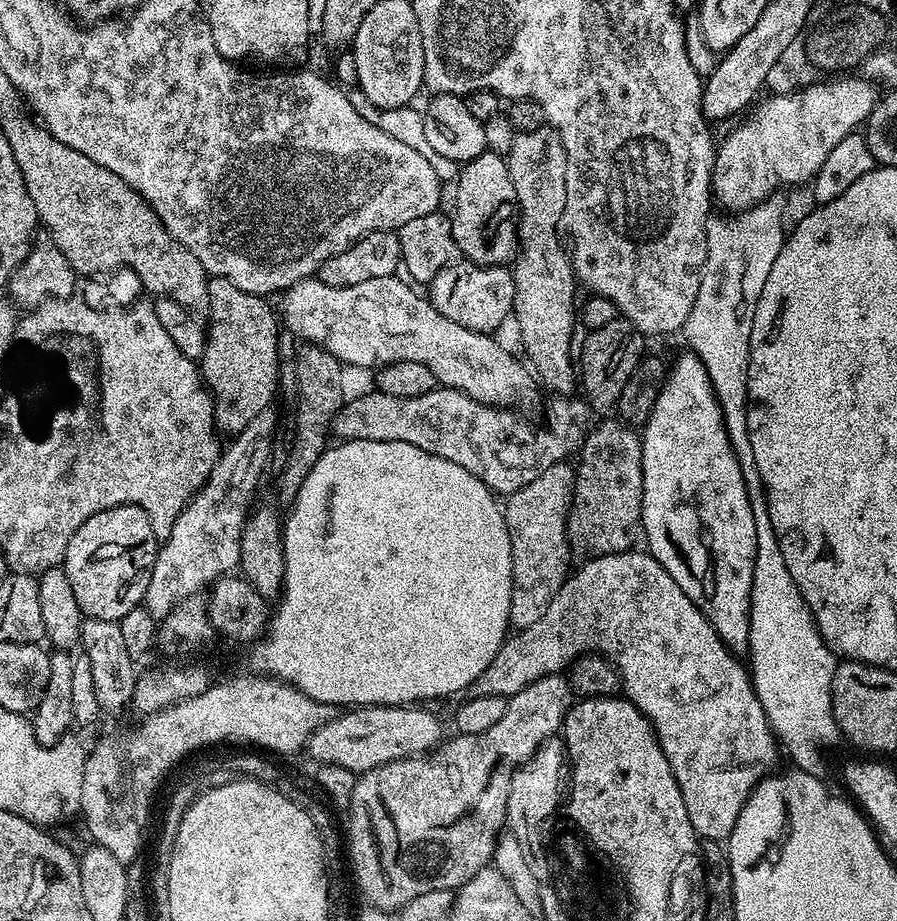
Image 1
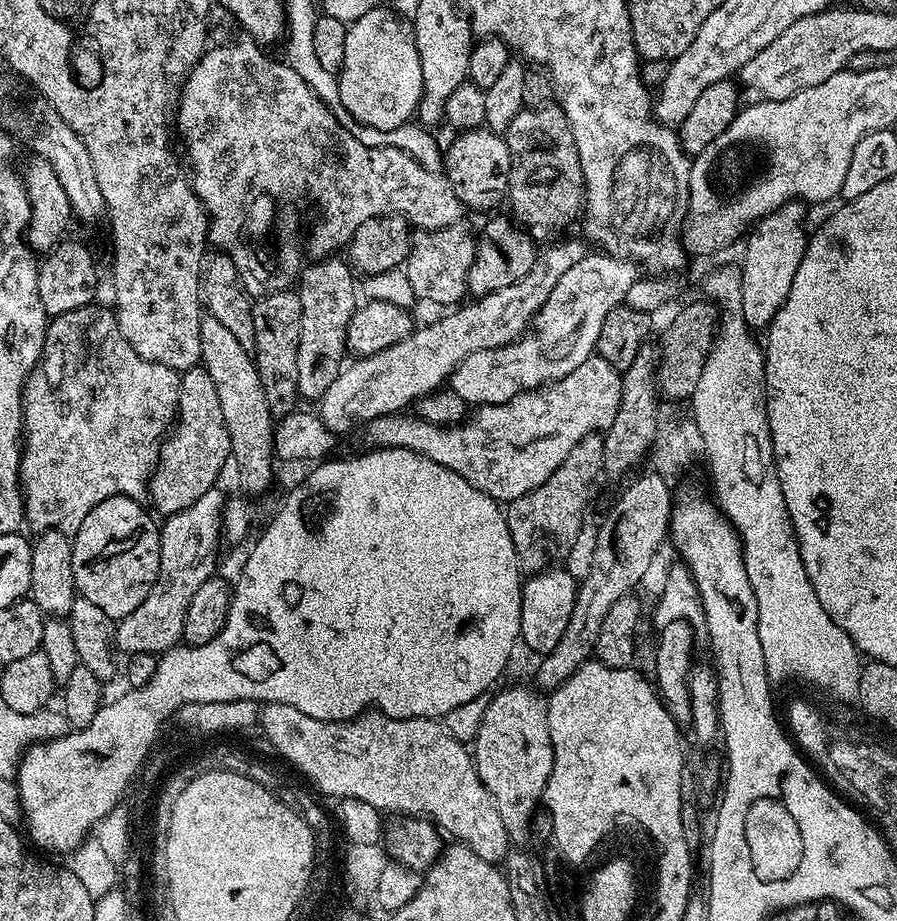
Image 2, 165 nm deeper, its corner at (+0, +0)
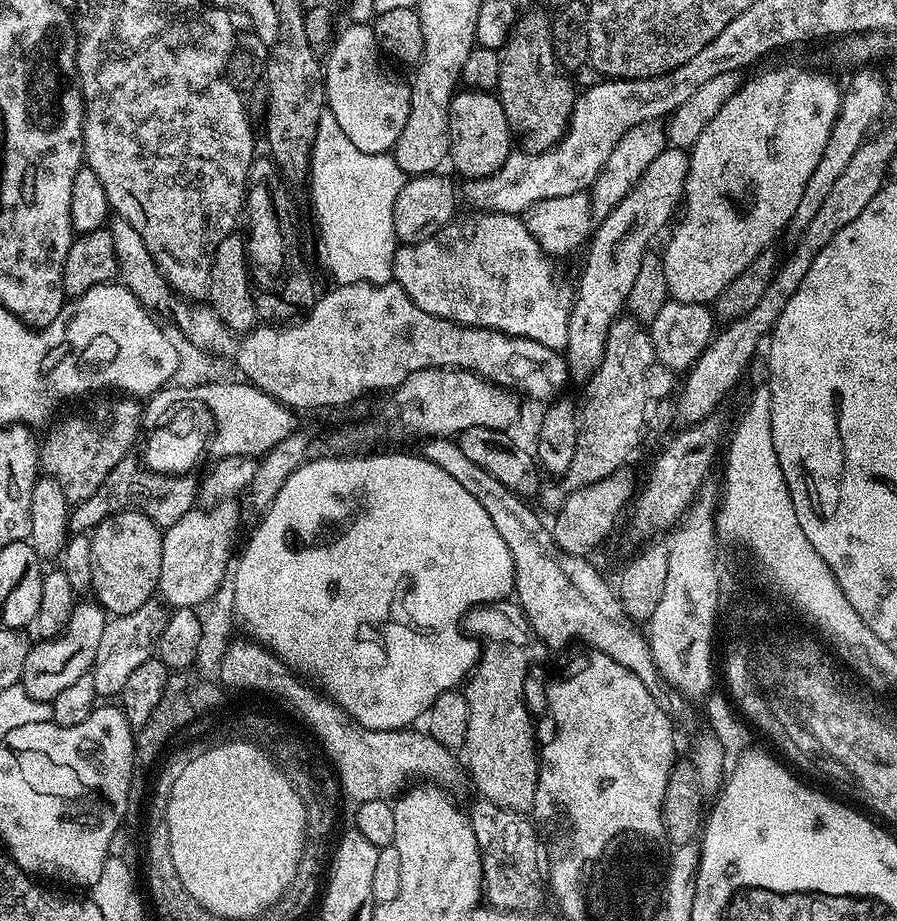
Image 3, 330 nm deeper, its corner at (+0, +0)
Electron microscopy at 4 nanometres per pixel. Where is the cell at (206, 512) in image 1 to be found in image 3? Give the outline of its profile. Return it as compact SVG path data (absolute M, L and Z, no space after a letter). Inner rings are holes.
M149 602L138 606L138 610L125 616L112 616L105 623L102 630L102 642L98 646L98 654L94 658L90 673L94 678L94 690L97 697L119 697L130 674L134 674L135 668L142 666L142 662L153 659L168 617L169 613L163 603Z

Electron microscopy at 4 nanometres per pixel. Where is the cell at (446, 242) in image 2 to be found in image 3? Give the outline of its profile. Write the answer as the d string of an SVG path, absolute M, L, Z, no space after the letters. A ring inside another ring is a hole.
M478 211L468 215L472 216L453 219L426 242L400 244L392 280L426 314L564 350L574 292L560 288L553 257L542 250L519 215Z

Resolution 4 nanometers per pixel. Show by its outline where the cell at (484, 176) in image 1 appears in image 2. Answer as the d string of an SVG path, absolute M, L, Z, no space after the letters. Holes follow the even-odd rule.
M483 126L461 131L457 136L460 137L446 148L443 175L448 177L450 186L454 186L454 194L458 194L465 209L484 212L507 197L510 150L501 133Z

